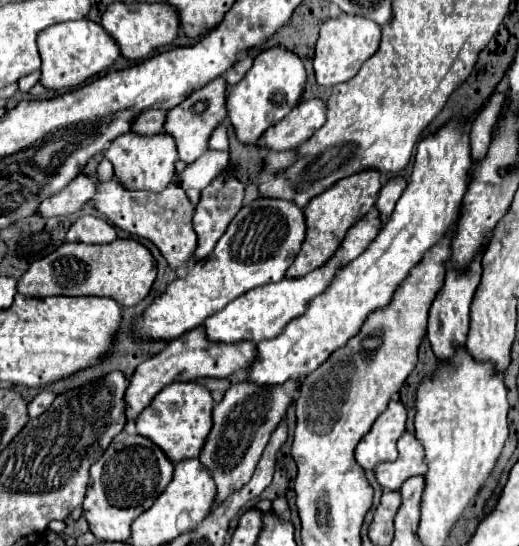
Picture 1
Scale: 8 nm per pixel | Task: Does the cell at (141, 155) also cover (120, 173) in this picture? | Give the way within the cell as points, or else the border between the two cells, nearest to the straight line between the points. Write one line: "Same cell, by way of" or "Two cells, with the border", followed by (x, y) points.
Same cell, by way of (138, 163)

